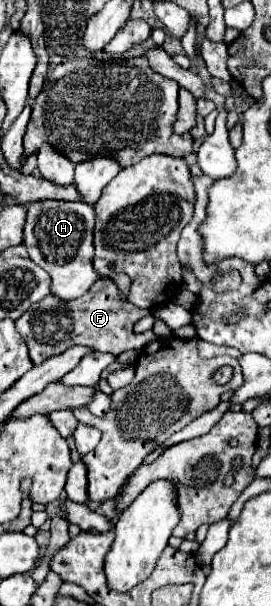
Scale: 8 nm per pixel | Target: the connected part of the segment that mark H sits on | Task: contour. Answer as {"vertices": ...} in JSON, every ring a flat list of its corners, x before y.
{"vertices":[[42,200,28,204,28,220,24,226,24,244,30,258,48,272,52,284,50,294,68,302,80,298,92,286,92,230,94,230,94,208,84,202,58,202]]}

